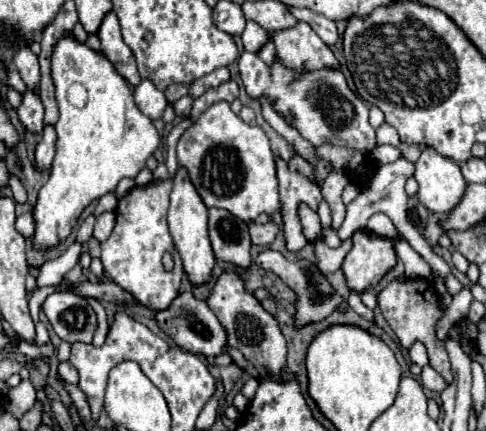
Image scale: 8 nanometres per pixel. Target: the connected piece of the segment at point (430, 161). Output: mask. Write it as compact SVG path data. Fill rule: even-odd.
M432 147L422 151L414 177L420 185L416 197L428 211L450 211L466 191L460 167Z

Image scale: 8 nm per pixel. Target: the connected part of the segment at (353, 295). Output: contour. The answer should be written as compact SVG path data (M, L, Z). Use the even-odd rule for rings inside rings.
M350 291L350 297L348 297L348 305L358 313L358 315L362 315L364 319L368 319L368 321L374 321L374 313L362 303L362 299L360 299L360 293L358 291Z

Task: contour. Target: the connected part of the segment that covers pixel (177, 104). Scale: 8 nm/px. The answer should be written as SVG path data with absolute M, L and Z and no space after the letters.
M182 97L182 99L178 99L178 101L174 101L172 103L172 107L174 107L174 113L176 113L176 117L188 117L190 115L190 107L192 107L192 97Z

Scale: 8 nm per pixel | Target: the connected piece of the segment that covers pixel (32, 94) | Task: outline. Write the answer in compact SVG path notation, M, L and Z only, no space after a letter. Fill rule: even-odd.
M26 89L26 93L22 93L22 103L18 107L18 117L28 131L42 133L42 129L44 129L44 123L42 123L44 107L42 107L40 97L34 89Z

